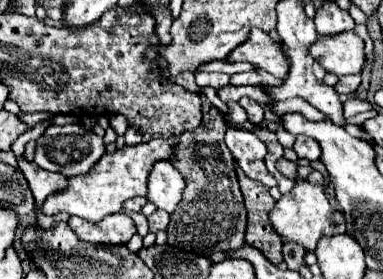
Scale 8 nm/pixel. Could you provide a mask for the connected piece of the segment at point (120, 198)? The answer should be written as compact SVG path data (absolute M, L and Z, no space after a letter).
M153 139L147 143L137 145L125 145L123 149L117 149L115 153L105 153L91 169L89 173L83 173L79 177L69 177L69 185L65 191L55 193L47 197L47 201L39 207L43 215L57 215L61 211L67 211L69 215L83 217L87 221L101 221L107 215L119 213L123 201L139 195L147 195L147 175L155 161L169 159L171 149L177 143L177 139Z

